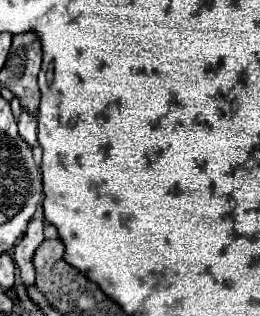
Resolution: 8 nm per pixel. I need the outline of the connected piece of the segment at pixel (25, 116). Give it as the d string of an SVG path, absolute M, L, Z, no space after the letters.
M22 111L20 123L18 123L18 131L20 131L20 139L26 141L28 147L36 147L38 145L38 137L36 137L36 117L30 115L28 111Z

